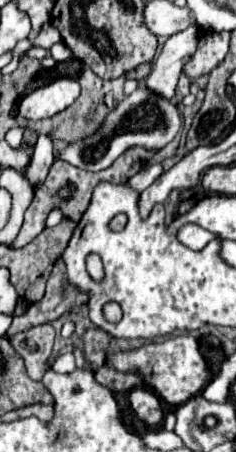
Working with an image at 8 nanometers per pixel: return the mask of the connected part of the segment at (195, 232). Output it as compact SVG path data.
M185 225L179 231L179 241L183 245L187 245L189 249L195 249L195 251L203 249L211 239L213 239L213 235L209 231L205 231L205 229L201 229L199 225Z

